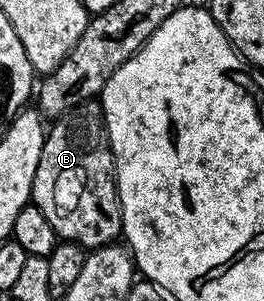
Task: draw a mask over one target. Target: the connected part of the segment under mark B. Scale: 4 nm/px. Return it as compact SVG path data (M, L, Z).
M82 104L62 114L48 127L39 156L39 168L35 168L31 202L41 209L43 216L47 216L58 239L84 246L86 251L92 252L101 246L116 243L122 237L121 202L117 199L113 150L109 146L109 136L105 133L100 105Z

